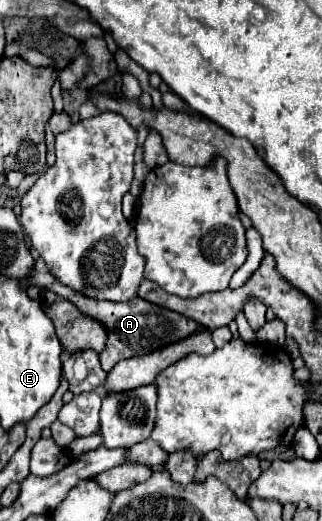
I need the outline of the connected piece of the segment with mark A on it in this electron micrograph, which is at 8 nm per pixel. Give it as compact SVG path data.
M41 257L35 261L35 267L33 267L31 275L27 279L21 279L19 283L21 283L23 289L29 287L29 285L35 285L35 287L41 287L41 289L51 289L53 293L75 301L77 307L85 315L91 315L93 319L99 319L107 327L109 341L107 341L107 347L99 355L101 367L105 371L111 371L121 359L135 357L135 355L145 355L151 349L155 351L159 347L165 347L167 343L173 343L175 339L183 339L183 337L191 335L191 331L195 331L195 327L199 327L199 323L183 317L183 315L179 315L179 313L175 313L171 309L157 307L157 305L153 305L153 303L149 303L149 301L145 301L141 297L131 299L127 303L95 303L95 299L83 299L83 295L75 295L75 293L67 291L65 287L61 287L61 283L49 273L49 269L47 269L47 265L43 263Z

